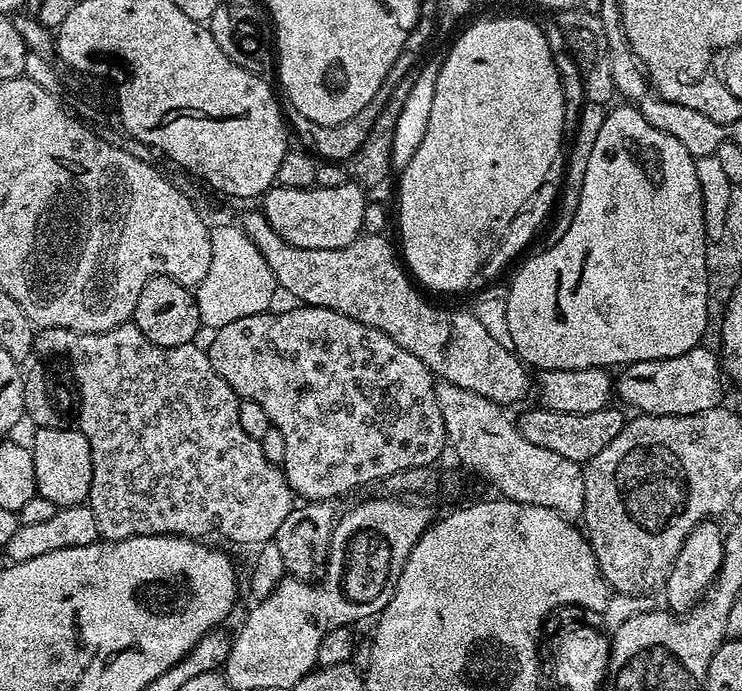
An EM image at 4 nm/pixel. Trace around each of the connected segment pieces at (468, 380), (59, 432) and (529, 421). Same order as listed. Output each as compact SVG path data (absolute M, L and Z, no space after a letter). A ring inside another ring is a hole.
M263 211L248 212L242 221L242 229L253 240L269 264L270 270L276 276L276 283L293 296L293 301L304 306L329 308L335 312L346 314L358 322L371 328L379 328L385 332L402 350L413 352L428 368L433 377L443 378L454 386L462 386L474 394L482 394L501 406L509 406L515 400L520 400L528 391L533 391L534 380L528 377L529 369L523 360L516 355L512 348L502 346L490 338L490 333L478 322L471 310L464 312L460 308L439 308L431 304L425 293L414 283L407 267L398 255L395 243L387 240L384 234L361 234L350 246L342 246L334 250L314 250L313 248L299 248L284 239L264 217Z
M37 427L32 436L30 451L34 462L36 491L42 498L54 502L57 508L69 508L83 504L88 499L92 477L92 455L90 442L75 427Z
M533 406L518 419L518 431L530 442L542 446L546 450L554 450L554 454L562 454L562 458L570 458L578 465L587 464L594 454L600 453L624 429L626 416L615 406L598 410L594 414L566 414L555 412L549 408Z

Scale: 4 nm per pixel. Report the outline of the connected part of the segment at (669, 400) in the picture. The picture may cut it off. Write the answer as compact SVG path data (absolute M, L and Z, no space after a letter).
M697 346L686 354L678 354L674 358L661 360L639 360L627 365L624 372L618 376L618 396L625 400L630 407L636 408L637 413L646 416L686 416L690 411L707 408L717 398L717 383L722 379L722 364L710 349Z

